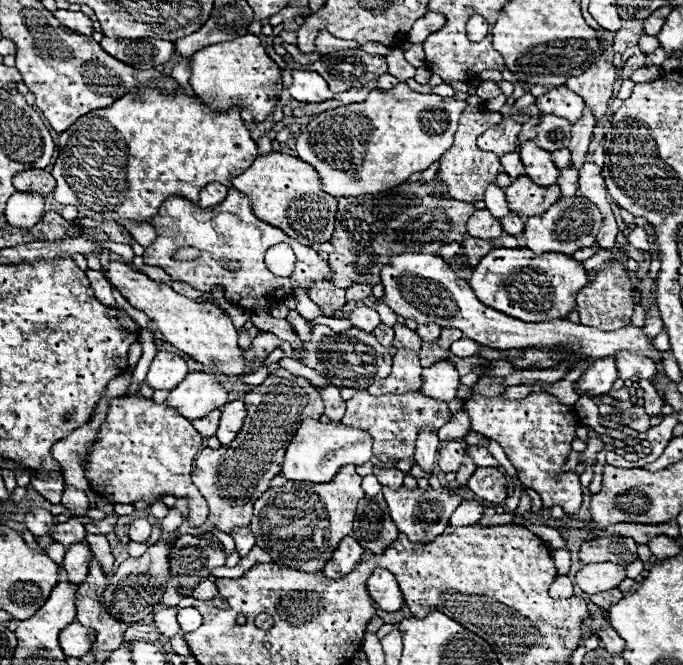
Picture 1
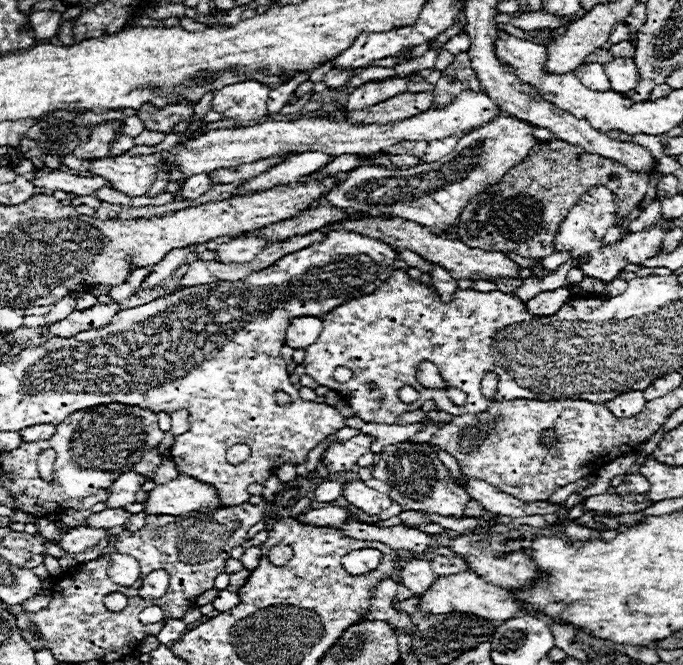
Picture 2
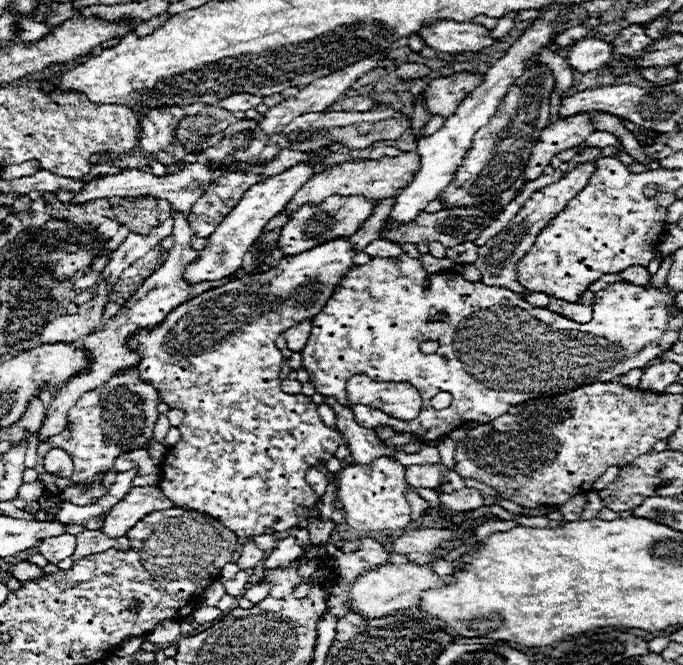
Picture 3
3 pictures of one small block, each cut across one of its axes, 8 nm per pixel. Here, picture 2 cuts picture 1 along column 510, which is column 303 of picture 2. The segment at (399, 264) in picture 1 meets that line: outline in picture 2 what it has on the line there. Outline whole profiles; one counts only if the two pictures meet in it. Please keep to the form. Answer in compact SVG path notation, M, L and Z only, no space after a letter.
M304 316L304 318L292 318L290 326L286 330L286 346L290 348L306 348L314 344L322 330L322 320L316 316Z

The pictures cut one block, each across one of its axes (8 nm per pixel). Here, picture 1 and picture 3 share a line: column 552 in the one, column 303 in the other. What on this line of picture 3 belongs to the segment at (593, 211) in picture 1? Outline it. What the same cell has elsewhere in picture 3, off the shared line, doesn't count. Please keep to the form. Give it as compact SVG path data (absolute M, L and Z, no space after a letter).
M330 196L330 198L326 198L324 202L320 202L316 206L304 204L282 226L280 248L286 252L286 256L294 256L294 254L312 250L312 248L316 248L324 242L336 240L336 238L350 238L368 220L368 216L374 212L376 204L378 202L366 200L364 196Z

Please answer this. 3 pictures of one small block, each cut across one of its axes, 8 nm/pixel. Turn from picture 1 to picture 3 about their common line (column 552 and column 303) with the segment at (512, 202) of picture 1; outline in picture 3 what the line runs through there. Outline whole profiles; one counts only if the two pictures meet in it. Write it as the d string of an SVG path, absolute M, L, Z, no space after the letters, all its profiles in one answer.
M402 152L400 156L384 156L382 160L360 160L360 162L342 162L338 166L332 166L316 176L312 176L296 194L294 198L288 202L286 210L292 214L296 212L302 204L320 204L322 200L326 200L328 196L334 194L348 194L348 196L366 196L370 200L382 200L382 198L390 198L392 192L400 192L402 188L406 188L406 184L410 184L416 176L416 172L420 170L420 156L418 152Z

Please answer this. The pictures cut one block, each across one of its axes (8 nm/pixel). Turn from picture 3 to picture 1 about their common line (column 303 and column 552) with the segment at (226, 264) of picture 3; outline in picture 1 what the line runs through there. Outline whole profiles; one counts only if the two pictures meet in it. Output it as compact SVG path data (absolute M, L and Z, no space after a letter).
M524 142L518 148L524 168L526 168L526 176L532 178L536 184L548 188L552 184L558 184L558 176L560 170L554 166L554 162L550 160L550 152L542 150L536 146L536 142Z

